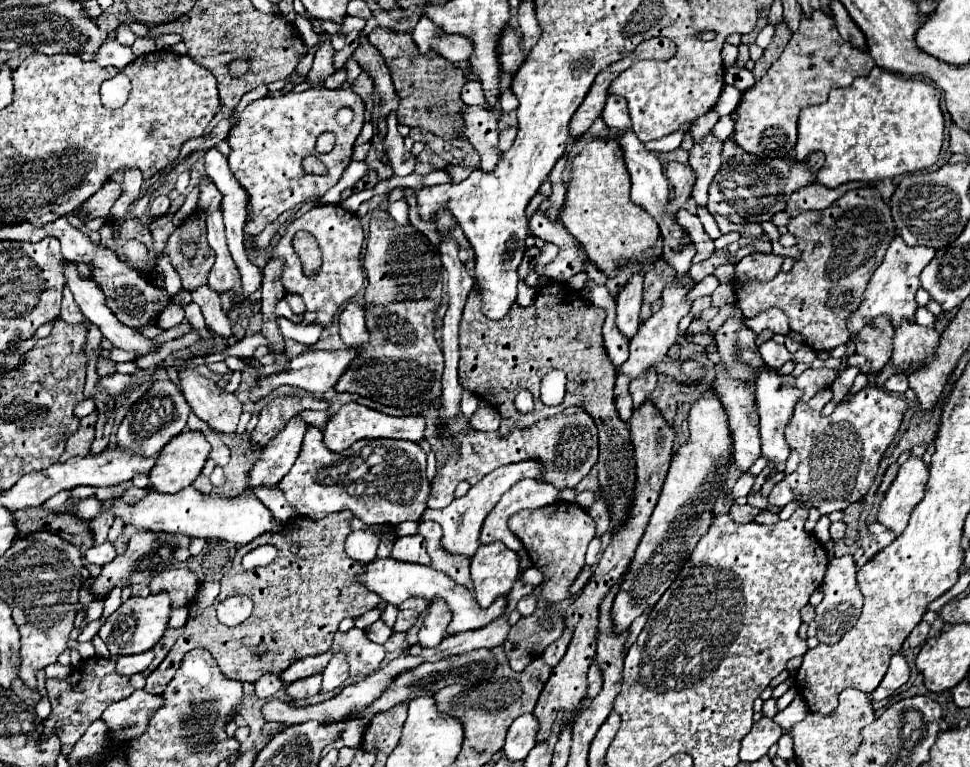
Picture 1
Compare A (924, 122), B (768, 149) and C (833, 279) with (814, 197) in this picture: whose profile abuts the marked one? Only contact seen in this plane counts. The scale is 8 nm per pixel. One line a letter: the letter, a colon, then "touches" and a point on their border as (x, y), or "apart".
A: touches (840, 184)
B: apart
C: touches (830, 204)

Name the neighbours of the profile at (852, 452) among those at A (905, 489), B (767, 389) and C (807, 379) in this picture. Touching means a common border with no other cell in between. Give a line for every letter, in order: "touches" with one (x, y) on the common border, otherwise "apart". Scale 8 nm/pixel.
A: apart
B: touches (787, 423)
C: touches (814, 394)

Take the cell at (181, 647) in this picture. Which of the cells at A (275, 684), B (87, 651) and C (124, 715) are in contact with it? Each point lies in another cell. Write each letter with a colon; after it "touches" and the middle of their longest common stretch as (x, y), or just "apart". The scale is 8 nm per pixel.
A: touches (265, 673)
B: apart
C: touches (151, 692)

